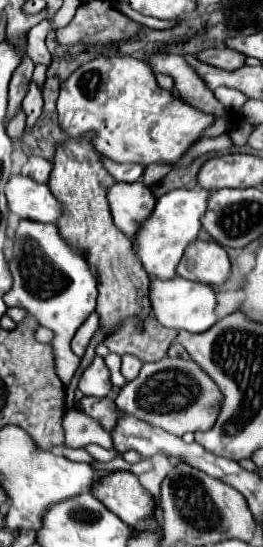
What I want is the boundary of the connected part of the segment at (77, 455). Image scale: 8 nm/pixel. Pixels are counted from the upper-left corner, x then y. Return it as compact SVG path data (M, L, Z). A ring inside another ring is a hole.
M61 447L61 453L73 461L85 461L85 463L95 463L95 459L85 451L85 449L69 449L69 447Z

